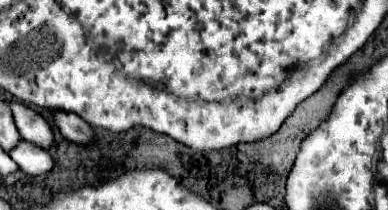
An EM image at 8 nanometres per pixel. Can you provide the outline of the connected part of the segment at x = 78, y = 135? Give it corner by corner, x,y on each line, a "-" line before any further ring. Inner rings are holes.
52,111
52,119
60,133
74,141
74,143
88,143
92,141
92,127
80,119
76,113
64,113
64,111

